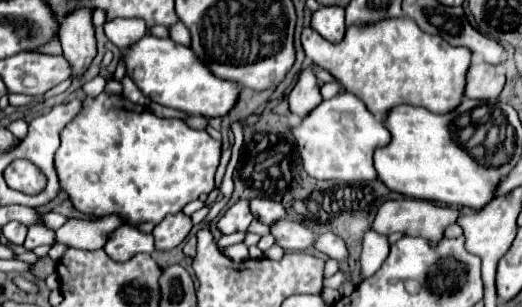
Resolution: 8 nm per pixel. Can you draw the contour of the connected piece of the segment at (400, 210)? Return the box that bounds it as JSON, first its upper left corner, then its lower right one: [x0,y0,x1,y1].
[372,198,464,242]

